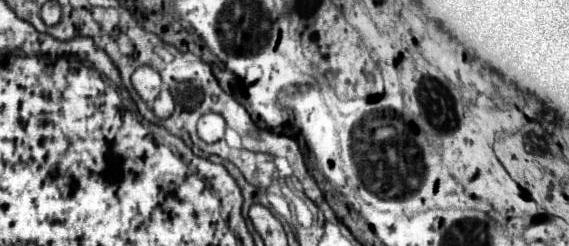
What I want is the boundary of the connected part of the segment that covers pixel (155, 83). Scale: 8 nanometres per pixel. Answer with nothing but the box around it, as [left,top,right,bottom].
[132,64,162,104]

